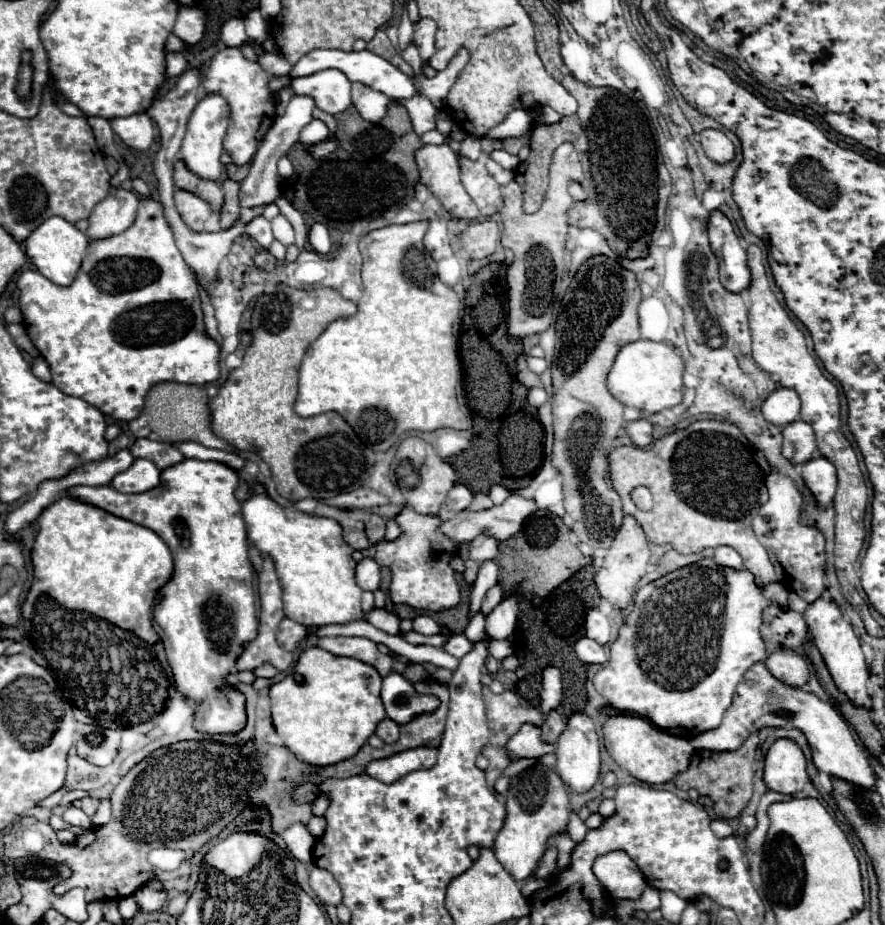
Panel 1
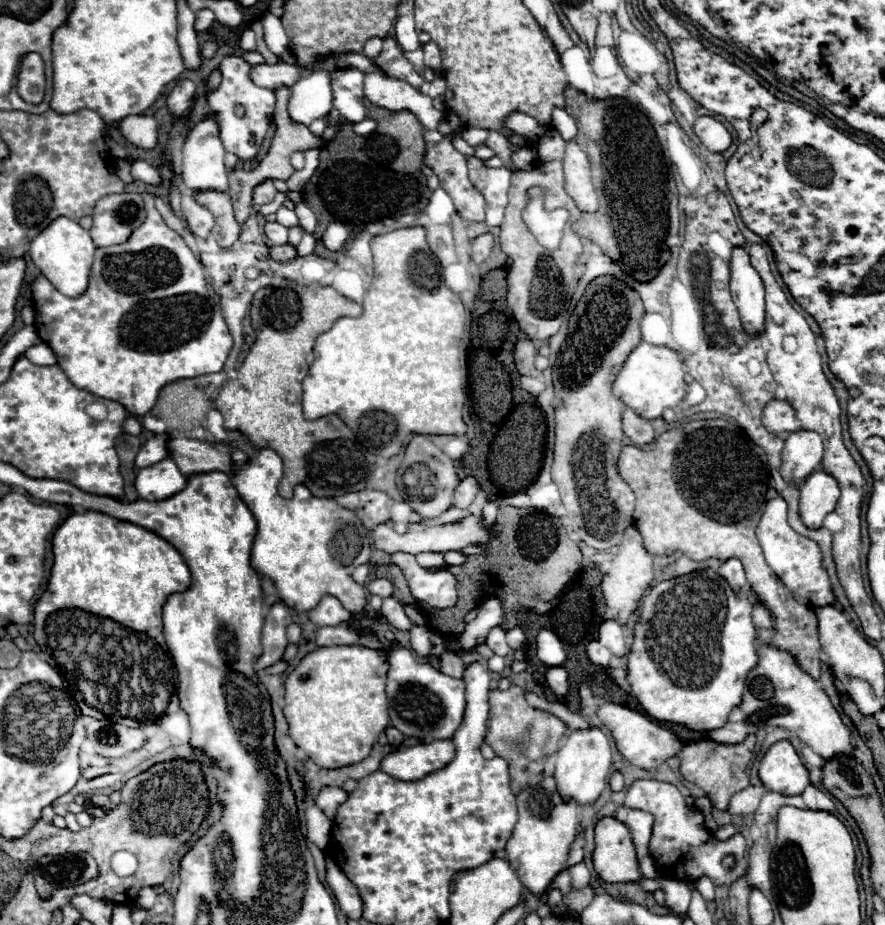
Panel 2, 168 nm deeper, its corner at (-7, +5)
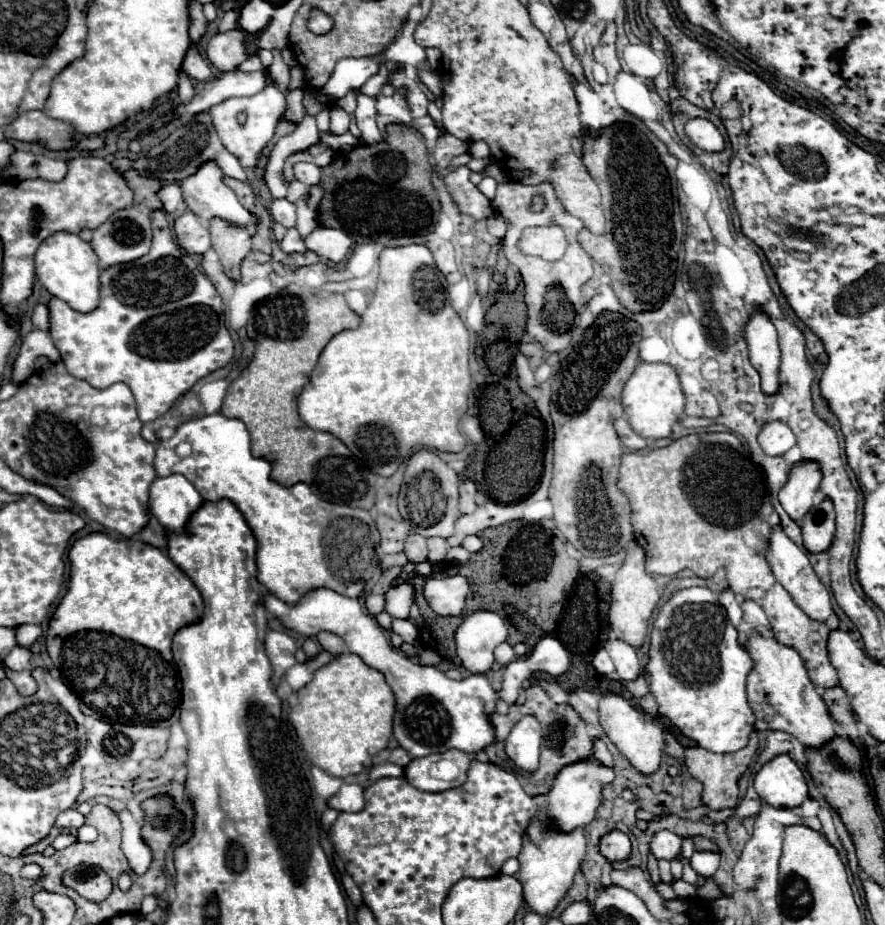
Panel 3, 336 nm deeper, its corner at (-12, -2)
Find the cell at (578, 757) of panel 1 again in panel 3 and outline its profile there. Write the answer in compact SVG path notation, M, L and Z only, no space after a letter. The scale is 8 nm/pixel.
M587 759L563 767L553 781L553 789L549 791L549 805L545 813L547 827L561 833L569 833L589 825L603 799L601 797L603 783L611 783L611 781L613 781L613 769L603 767L597 759Z

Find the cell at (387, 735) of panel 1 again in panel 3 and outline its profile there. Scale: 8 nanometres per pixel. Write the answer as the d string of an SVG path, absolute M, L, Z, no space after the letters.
M397 747L397 749L393 749L393 751L391 751L389 761L391 761L391 763L395 763L395 765L401 765L401 767L407 767L407 765L409 765L409 761L411 761L411 757L407 755L407 751L405 751L405 749Z

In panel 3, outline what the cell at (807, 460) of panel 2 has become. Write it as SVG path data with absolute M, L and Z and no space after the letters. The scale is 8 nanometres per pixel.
M801 461L791 471L787 485L779 491L779 503L795 523L801 523L805 513L819 501L819 481L819 465L813 461Z

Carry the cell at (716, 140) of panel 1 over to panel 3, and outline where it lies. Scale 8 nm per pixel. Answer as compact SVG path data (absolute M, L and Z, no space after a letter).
M689 119L685 123L685 133L703 151L721 151L725 147L723 135L709 119Z

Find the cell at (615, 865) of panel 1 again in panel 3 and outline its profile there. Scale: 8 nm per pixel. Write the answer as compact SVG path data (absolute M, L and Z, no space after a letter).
M613 829L601 837L599 853L607 857L607 861L623 861L631 855L631 841L623 831Z

